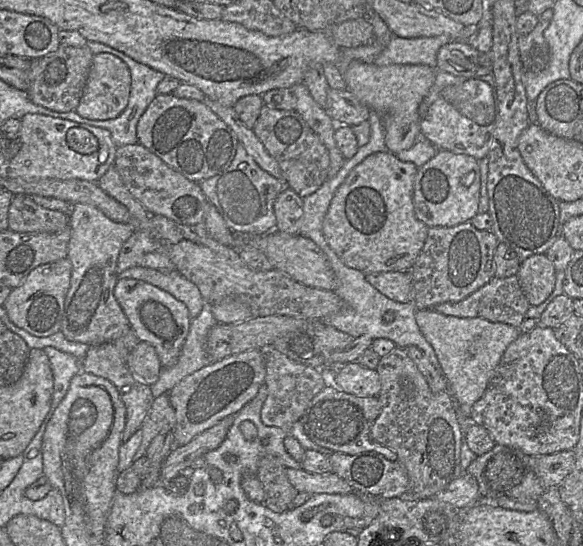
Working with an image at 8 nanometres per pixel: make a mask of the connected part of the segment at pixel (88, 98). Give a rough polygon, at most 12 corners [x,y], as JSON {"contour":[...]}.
{"contour":[[109,53],[93,56],[75,110],[91,120],[126,107],[130,73]]}

